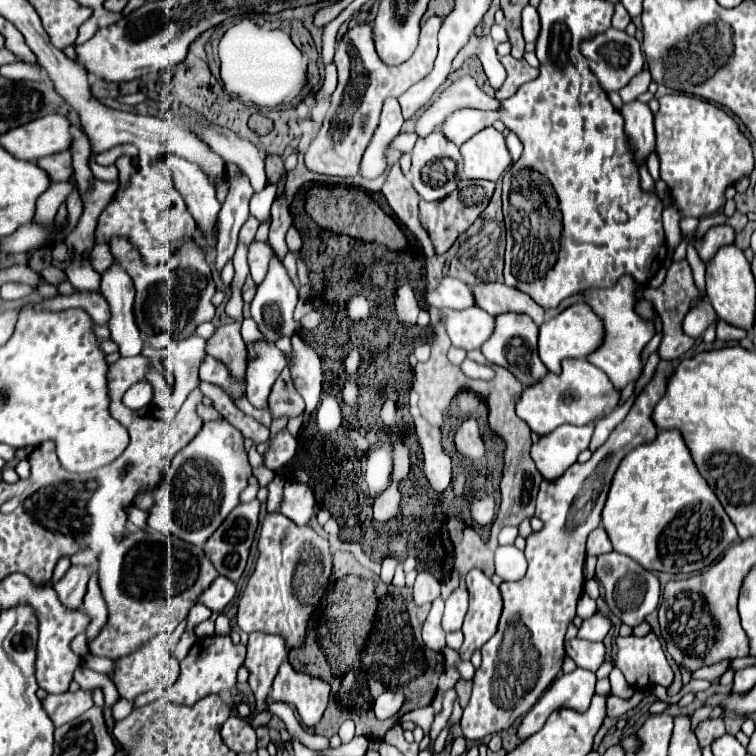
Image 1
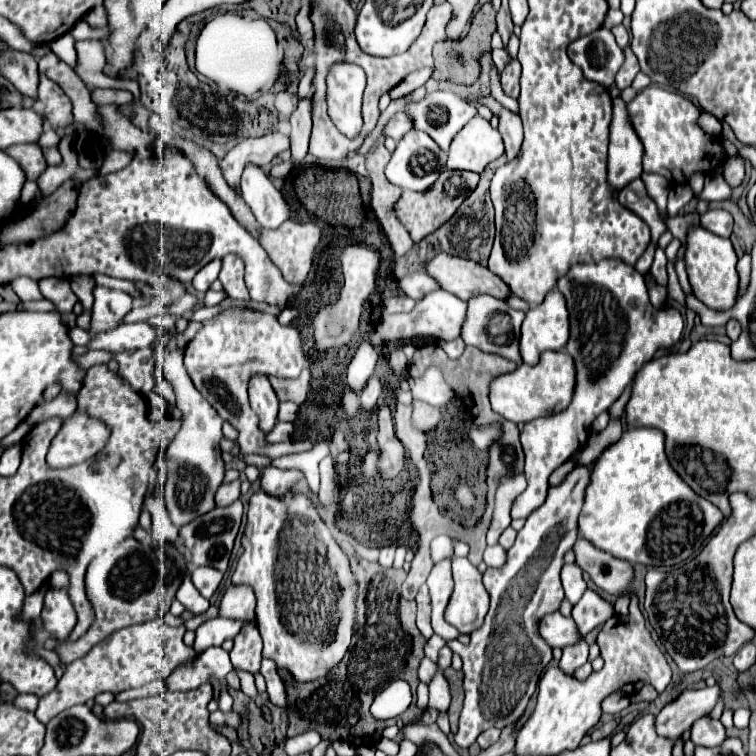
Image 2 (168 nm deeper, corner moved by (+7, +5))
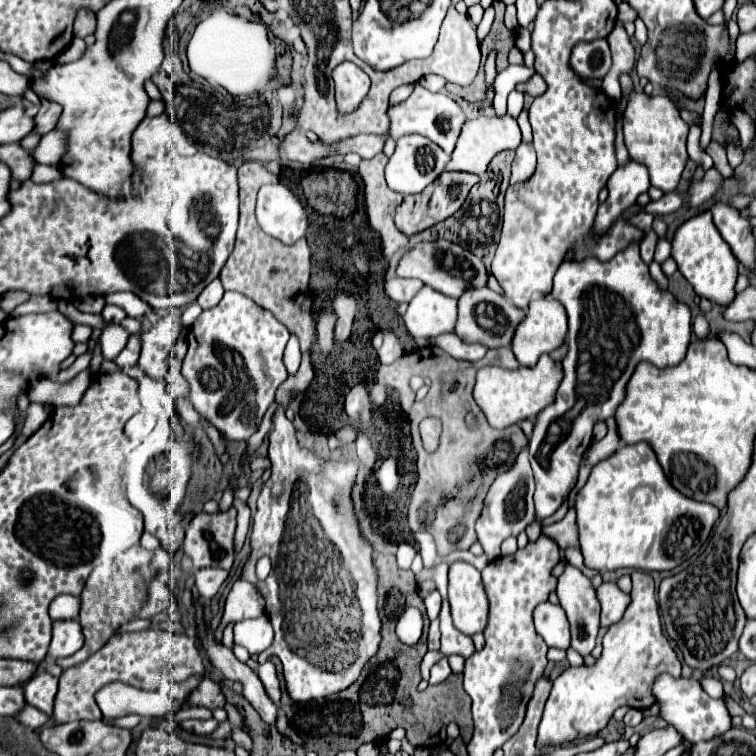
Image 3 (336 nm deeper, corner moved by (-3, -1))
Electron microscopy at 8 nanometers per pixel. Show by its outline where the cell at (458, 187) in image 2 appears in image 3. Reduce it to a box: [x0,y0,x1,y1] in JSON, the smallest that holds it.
[395,172,479,236]

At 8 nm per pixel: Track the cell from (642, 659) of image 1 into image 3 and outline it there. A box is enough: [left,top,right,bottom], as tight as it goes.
[537,570,681,748]

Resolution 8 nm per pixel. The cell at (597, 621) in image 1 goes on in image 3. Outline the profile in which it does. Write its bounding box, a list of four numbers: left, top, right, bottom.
[597,582,629,628]

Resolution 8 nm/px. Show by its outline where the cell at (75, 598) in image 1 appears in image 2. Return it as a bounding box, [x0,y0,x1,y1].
[41,588,77,640]

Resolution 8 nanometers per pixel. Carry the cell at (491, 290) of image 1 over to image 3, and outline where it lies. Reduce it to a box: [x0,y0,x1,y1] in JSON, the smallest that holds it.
[397,240,487,298]

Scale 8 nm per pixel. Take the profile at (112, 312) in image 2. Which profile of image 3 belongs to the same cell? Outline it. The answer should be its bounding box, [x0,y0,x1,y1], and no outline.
[101,304,127,324]

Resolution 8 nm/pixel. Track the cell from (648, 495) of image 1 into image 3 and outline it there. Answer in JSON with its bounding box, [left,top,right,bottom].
[575,442,719,572]

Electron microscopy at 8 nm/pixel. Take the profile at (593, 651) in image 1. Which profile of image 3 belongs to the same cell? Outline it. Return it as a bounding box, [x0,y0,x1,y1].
[533,602,571,650]

